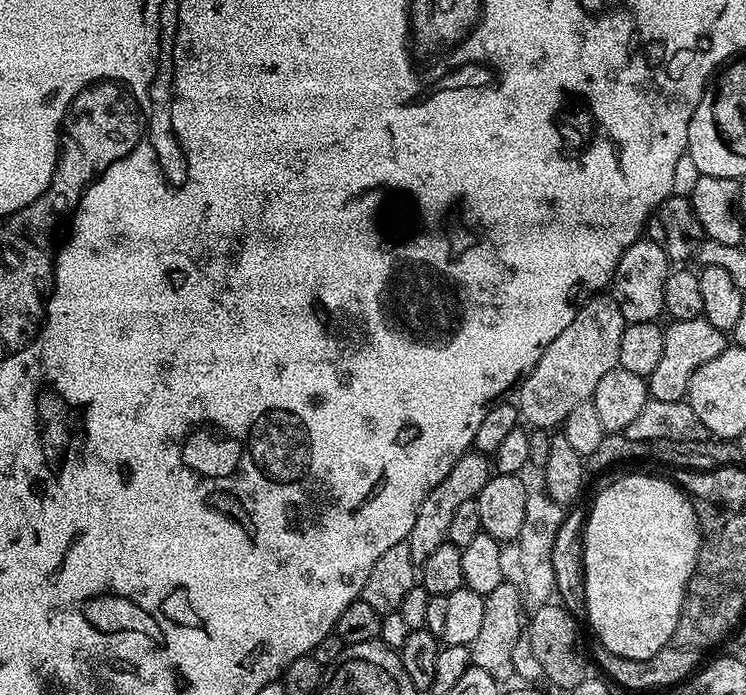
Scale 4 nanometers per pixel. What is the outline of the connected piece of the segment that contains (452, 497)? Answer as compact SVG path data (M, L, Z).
M469 450L462 458L458 458L458 462L454 462L454 470L450 470L450 474L446 474L446 478L442 478L442 482L438 482L438 486L434 486L430 494L426 494L426 502L422 502L418 518L414 518L414 526L406 541L410 546L410 558L414 558L418 566L424 564L426 558L430 558L434 550L438 550L438 546L446 543L450 522L454 518L454 513L458 511L458 506L462 506L462 502L475 500L482 486L486 486L489 475L489 457L475 450Z

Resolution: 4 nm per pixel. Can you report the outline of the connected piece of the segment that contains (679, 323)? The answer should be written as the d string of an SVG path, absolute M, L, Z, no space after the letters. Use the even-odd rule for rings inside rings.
M703 316L672 320L669 325L664 328L662 359L646 377L649 397L658 402L678 402L685 399L690 378L694 378L694 370L698 370L698 366L706 366L706 362L711 362L713 358L718 358L718 354L722 354L722 350L730 346L729 337L725 332L718 330L718 326L710 326L710 322Z

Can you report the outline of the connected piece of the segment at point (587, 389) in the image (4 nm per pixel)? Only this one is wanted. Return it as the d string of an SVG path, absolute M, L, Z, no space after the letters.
M597 294L587 300L574 314L574 322L546 346L542 358L519 385L518 411L523 423L532 424L528 426L536 430L556 430L570 410L589 403L598 382L619 365L618 346L622 346L624 325L622 310L618 310L618 302L611 294Z

